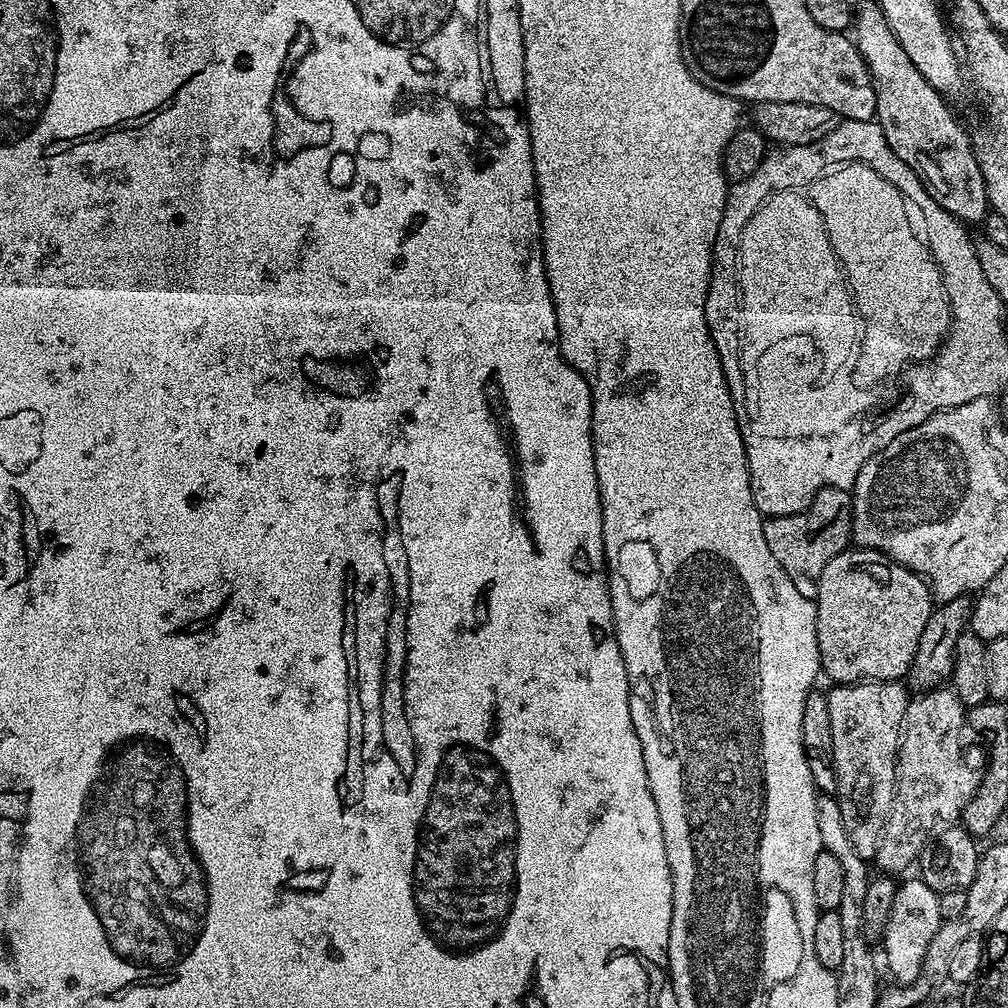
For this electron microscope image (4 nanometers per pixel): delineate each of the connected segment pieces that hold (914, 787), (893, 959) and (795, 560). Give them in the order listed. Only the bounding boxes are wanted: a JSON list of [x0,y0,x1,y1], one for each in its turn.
[[874,686,977,874],[882,878,942,985],[764,488,852,601]]

